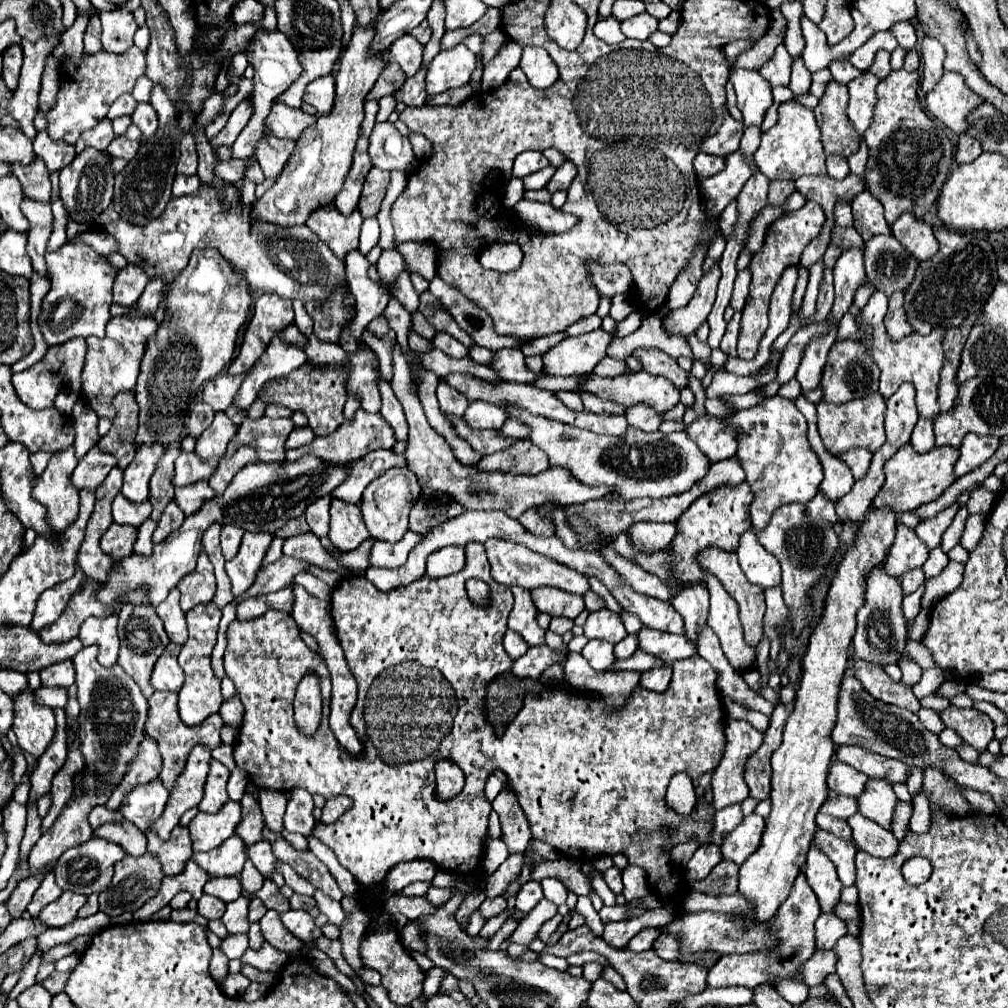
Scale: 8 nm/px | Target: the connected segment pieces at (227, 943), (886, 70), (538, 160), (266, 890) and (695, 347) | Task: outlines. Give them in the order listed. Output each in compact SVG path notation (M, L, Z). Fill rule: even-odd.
M229 935L227 939L223 939L221 943L221 951L229 957L229 959L239 959L245 949L247 949L247 935Z
M881 49L881 51L875 55L875 63L871 65L871 69L869 69L869 71L871 71L875 77L887 77L887 75L891 73L889 59L891 59L891 53Z
M523 151L521 155L517 155L515 159L515 165L513 165L513 177L527 177L535 171L541 171L549 165L547 157L541 153L541 151Z
M265 881L263 887L255 893L255 897L259 897L267 909L275 909L277 913L289 909L289 901L279 893L279 887L273 881Z
M691 335L688 337L688 343L695 355L695 358L701 360L702 362L707 362L712 349L707 343L703 343L698 340L696 335Z

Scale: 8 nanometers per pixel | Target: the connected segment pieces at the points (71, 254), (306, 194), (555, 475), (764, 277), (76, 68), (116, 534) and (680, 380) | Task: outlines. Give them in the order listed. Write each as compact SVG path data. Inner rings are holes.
M65 243L59 251L47 253L47 269L51 275L51 291L43 299L43 311L39 315L39 327L47 345L63 345L73 337L105 337L105 325L111 319L109 307L113 303L113 281L119 273L103 255L97 255L93 247L85 243ZM69 299L75 305L75 311L69 313L63 321L55 321L55 311L59 305Z
M353 29L353 37L341 53L341 69L335 77L335 105L329 115L319 115L317 121L307 127L301 137L297 139L295 151L289 163L283 167L281 175L275 179L275 185L255 201L253 217L259 221L269 221L283 227L303 225L307 215L315 211L315 207L333 203L337 191L343 187L343 179L349 173L353 149L359 137L361 121L363 121L363 103L365 95L375 85L379 71L383 69L383 55L371 55L371 39L375 29L359 31Z
M399 345L393 347L393 391L397 395L397 399L401 401L405 417L409 421L409 443L407 443L407 467L411 467L419 479L419 485L443 491L447 495L451 495L455 501L463 503L465 509L469 509L469 503L465 503L469 497L477 497L477 511L503 511L509 517L519 517L523 511L531 509L531 507L539 507L547 501L553 503L563 503L563 505L571 505L571 503L585 503L589 499L601 499L609 493L613 493L613 487L607 485L585 485L579 479L575 479L571 475L569 469L563 467L549 467L547 471L539 473L539 475L507 475L507 473L481 473L475 467L465 467L461 465L455 455L453 449L449 447L443 437L430 426L423 407L416 393L413 393L411 387L411 377L409 377L409 365L405 361L405 357L399 351ZM479 507L497 507L497 509L479 509Z
M807 201L803 209L799 211L791 211L789 215L783 215L779 217L771 227L769 227L769 233L765 237L765 247L761 253L755 253L753 259L751 259L751 273L753 273L753 279L751 279L751 293L749 293L749 299L745 303L745 309L743 309L743 319L741 319L741 333L739 333L739 343L737 343L737 351L739 351L739 357L741 359L753 359L757 355L757 347L759 347L759 341L763 339L765 331L767 331L767 311L769 311L769 299L771 299L771 293L781 277L781 273L791 267L791 265L799 265L799 259L801 259L801 253L803 249L807 247L807 243L811 243L811 239L815 239L823 227L823 221L825 221L825 213L823 209L813 203L813 201Z
M131 47L125 53L109 53L105 49L95 55L83 55L81 63L61 63L61 87L57 93L55 107L47 113L47 133L51 139L63 139L71 145L79 139L79 135L91 127L95 127L101 119L107 117L107 111L115 99L123 93L131 93L135 81L145 73L145 51L139 47Z
M113 523L101 539L101 547L113 559L123 559L133 553L133 543L137 539L137 527Z
M639 349L633 353L633 357L637 357L645 371L651 375L663 375L667 379L671 379L675 383L677 389L683 389L689 385L689 373L683 371L675 359L671 359L667 353L659 351L659 349Z

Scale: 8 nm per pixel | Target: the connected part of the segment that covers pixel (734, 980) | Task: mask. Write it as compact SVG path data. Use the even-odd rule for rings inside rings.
M799 873L789 897L781 903L777 915L771 921L773 933L779 937L779 945L769 951L755 951L749 955L723 955L711 969L707 983L709 987L731 987L743 985L755 989L763 983L777 983L779 979L791 979L799 965L803 965L815 953L815 921L821 915L817 895L809 887L805 873Z

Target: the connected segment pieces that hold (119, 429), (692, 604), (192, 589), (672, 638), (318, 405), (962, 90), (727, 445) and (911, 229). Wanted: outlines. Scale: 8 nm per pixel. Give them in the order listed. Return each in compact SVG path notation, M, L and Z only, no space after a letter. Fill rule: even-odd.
M123 391L113 398L112 405L115 408L116 416L109 433L99 441L101 451L107 451L117 457L119 469L123 471L131 459L135 457L135 435L137 435L137 415L139 405L135 401L133 391Z
M703 583L687 585L679 595L671 601L673 607L685 619L685 635L691 641L697 641L697 631L707 623L709 611L709 591Z
M201 551L197 569L189 575L185 575L177 589L181 591L181 609L187 613L195 605L209 603L215 595L215 575L213 575L213 565L207 559L207 553Z
M643 627L637 637L639 637L639 649L663 659L665 663L697 655L697 645L691 643L685 635L671 635Z
M305 361L299 369L291 371L281 379L271 379L261 389L263 403L275 403L289 407L293 411L303 411L309 419L309 427L325 437L335 431L335 427L343 421L343 405L347 401L347 381L349 381L349 367L313 367Z
M945 71L935 89L927 93L927 111L945 123L955 135L961 135L969 129L967 117L981 103L983 99L971 93L971 89L963 83L963 77L953 71Z
M697 417L691 425L687 425L687 433L699 445L699 449L713 463L717 463L723 459L731 459L737 453L737 441L741 429L727 425L719 417L711 417L709 421Z
M903 213L895 225L891 225L893 237L915 255L915 259L931 259L939 251L939 241L933 235L933 229L923 219L917 219L913 213Z

